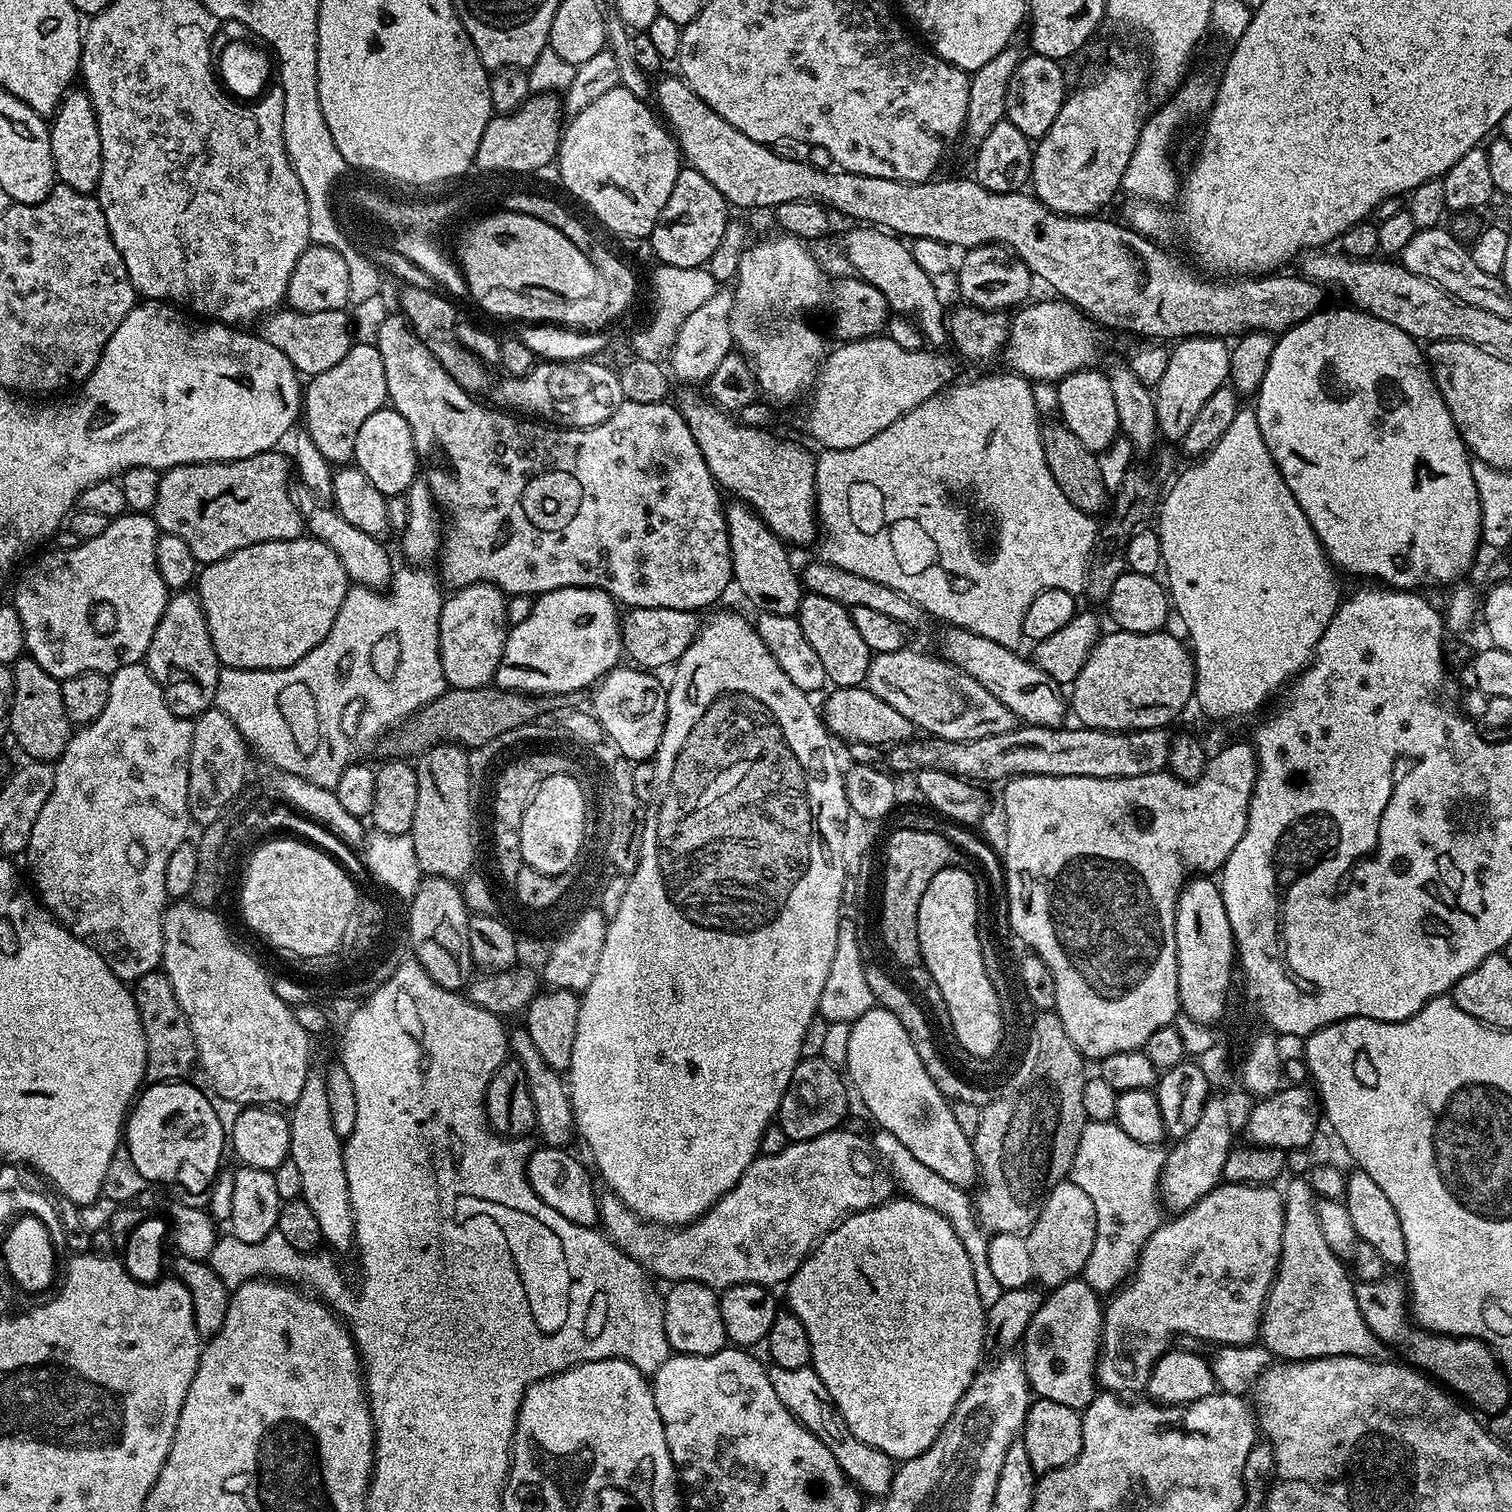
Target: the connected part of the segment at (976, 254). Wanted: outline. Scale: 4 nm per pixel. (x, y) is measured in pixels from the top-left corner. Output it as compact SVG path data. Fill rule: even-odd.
M983 244L977 248L967 249L961 256L964 257L958 260L958 268L960 264L960 296L964 299L961 301L965 305L973 308L983 308L986 312L998 312L1009 310L1008 308L1012 307L1012 309L1015 309L1029 299L1027 296L1031 294L1032 284L1034 285L1032 271L1024 265L1012 249L1006 248L1002 244Z

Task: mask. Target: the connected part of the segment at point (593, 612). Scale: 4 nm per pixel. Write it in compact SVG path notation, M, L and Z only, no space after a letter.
M559 588L539 593L526 620L511 625L507 633L495 687L533 696L591 689L625 655L622 616L616 611L616 601L601 588Z

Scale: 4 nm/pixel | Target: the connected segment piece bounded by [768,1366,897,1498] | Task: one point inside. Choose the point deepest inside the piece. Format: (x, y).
(801, 1391)

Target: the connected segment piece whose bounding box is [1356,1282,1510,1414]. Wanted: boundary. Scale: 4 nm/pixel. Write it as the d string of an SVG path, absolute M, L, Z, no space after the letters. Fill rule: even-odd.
M1364 1282L1356 1288L1358 1308L1366 1319L1369 1330L1379 1341L1392 1346L1404 1344L1403 1359L1409 1365L1423 1370L1457 1397L1465 1396L1460 1398L1467 1401L1473 1409L1481 1408L1487 1414L1495 1414L1509 1407L1509 1377L1504 1375L1496 1353L1484 1341L1475 1336L1442 1336L1427 1330L1411 1332L1403 1317L1404 1312L1406 1316L1406 1296L1402 1288L1400 1293L1396 1284L1388 1284L1385 1288L1382 1285L1380 1282Z

